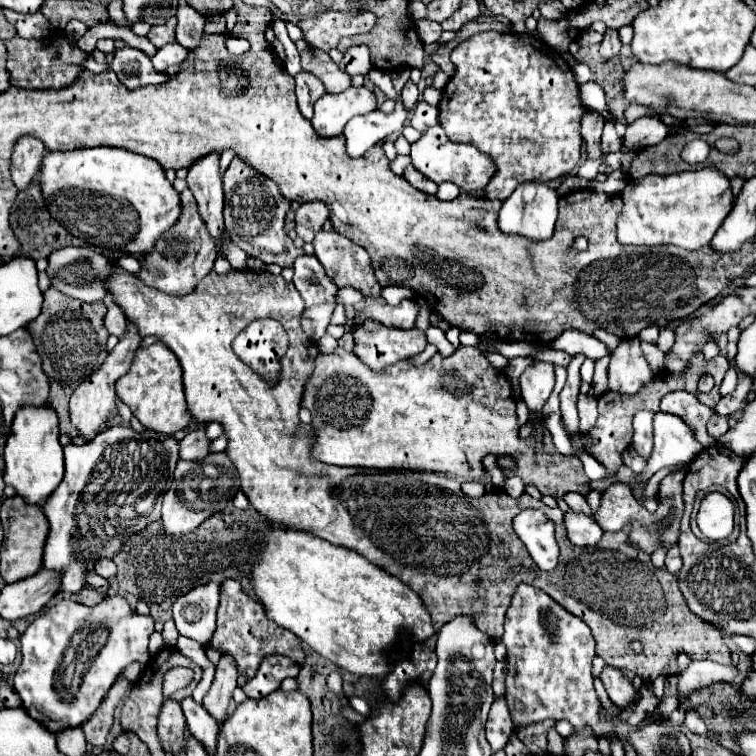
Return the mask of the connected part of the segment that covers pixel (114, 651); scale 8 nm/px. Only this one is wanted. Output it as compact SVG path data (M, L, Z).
M108 597L94 607L60 601L36 617L20 635L22 663L12 687L20 695L26 713L48 731L60 733L80 727L98 711L104 695L124 667L132 661L146 665L148 659L144 657L148 657L148 637L152 631L152 617L138 615L120 597Z

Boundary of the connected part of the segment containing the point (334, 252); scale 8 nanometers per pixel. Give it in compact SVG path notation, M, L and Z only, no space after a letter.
M318 231L312 245L314 245L314 255L322 263L322 267L326 269L326 275L332 279L334 285L352 287L352 289L360 291L366 299L382 301L382 287L378 285L378 281L374 277L374 269L370 265L370 255L366 253L366 249L362 249L360 245L354 245L354 241L350 241L348 237L342 237L340 233L334 233L334 231L330 231L330 233Z

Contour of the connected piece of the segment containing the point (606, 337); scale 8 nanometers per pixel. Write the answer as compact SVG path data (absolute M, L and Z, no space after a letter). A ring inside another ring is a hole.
M598 329L598 331L594 333L594 337L600 339L602 343L606 343L606 347L608 347L610 353L614 353L614 349L622 343L622 339L618 339L614 333L608 333L608 331L604 331L604 329Z

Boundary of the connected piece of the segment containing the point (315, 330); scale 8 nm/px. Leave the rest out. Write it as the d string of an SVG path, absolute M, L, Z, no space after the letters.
M326 301L326 305L314 305L310 309L304 309L304 313L302 313L302 329L306 331L306 335L314 343L324 335L324 329L330 325L334 307L336 305L330 305Z

